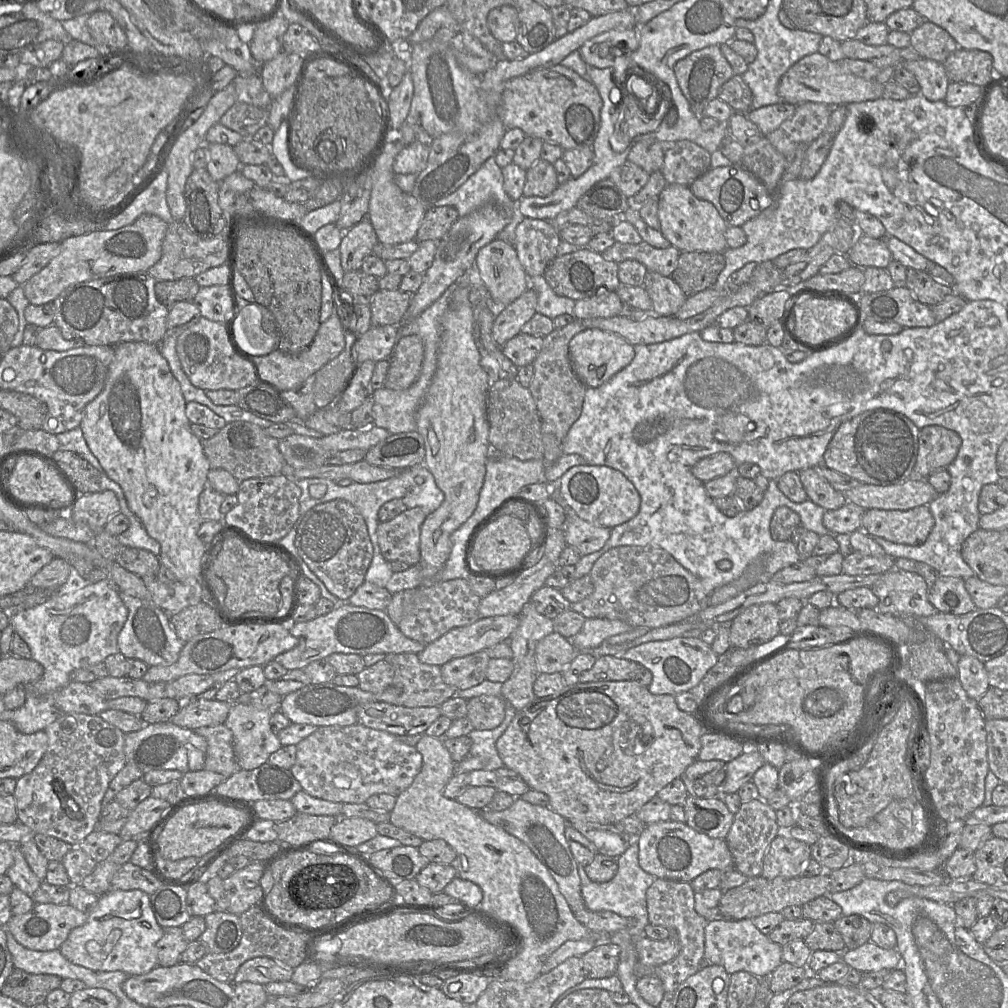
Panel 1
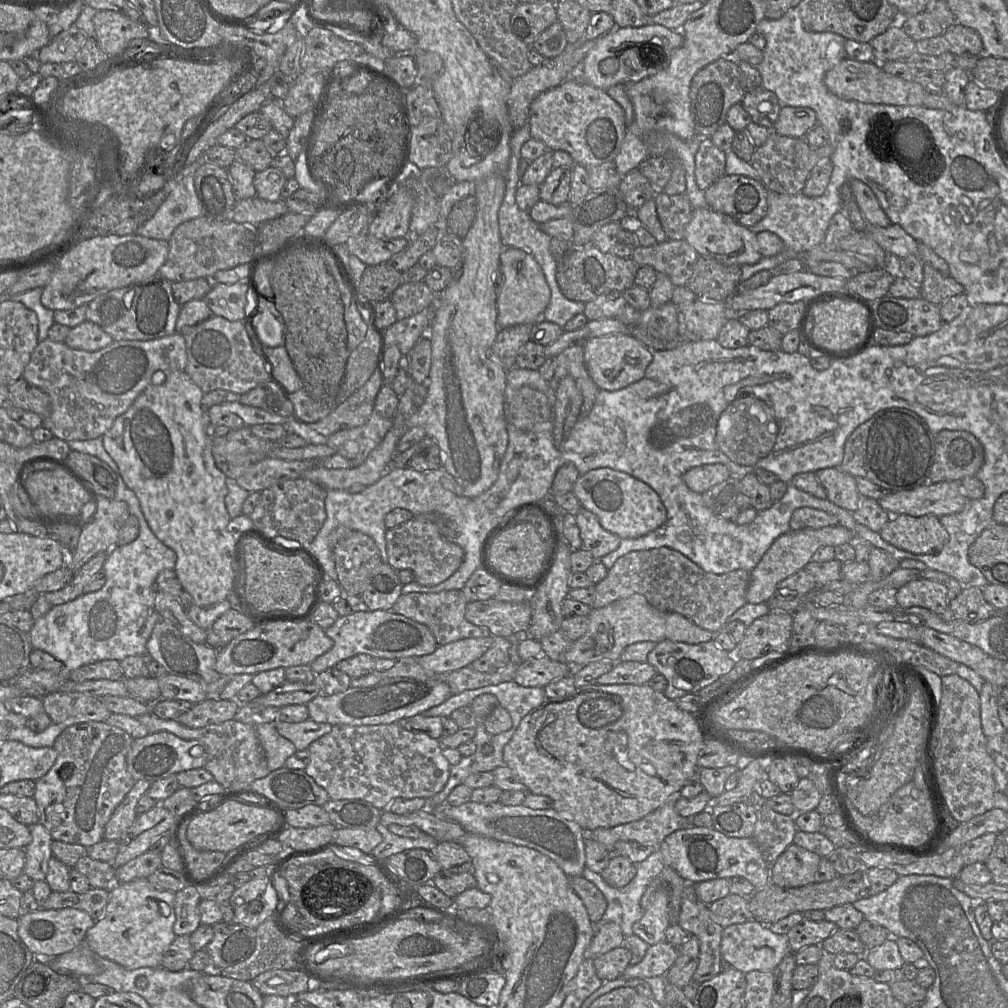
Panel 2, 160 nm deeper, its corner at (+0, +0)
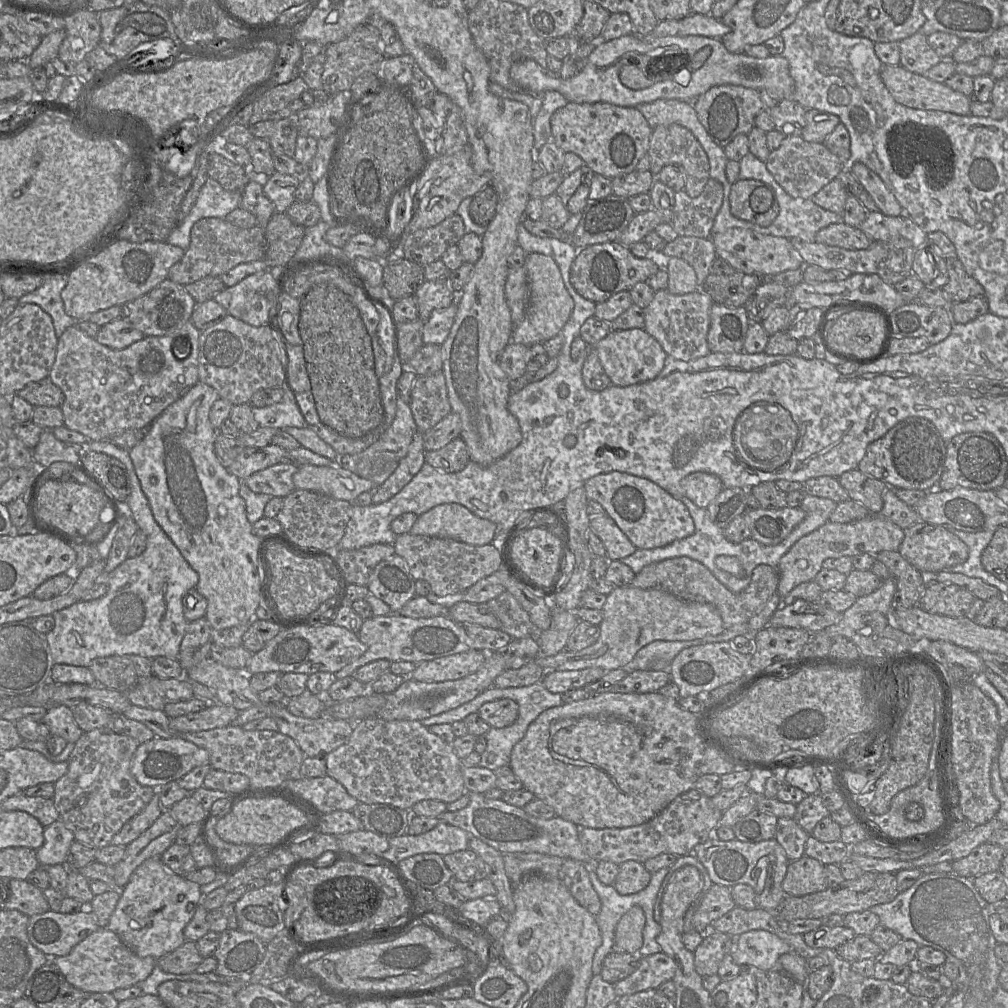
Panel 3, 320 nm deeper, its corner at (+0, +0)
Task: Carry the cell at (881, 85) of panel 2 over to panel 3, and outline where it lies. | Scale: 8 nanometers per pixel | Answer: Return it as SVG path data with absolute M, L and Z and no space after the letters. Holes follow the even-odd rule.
M884 65L881 79L896 102L914 109L971 115L972 96L966 96L946 86L910 72L897 65Z

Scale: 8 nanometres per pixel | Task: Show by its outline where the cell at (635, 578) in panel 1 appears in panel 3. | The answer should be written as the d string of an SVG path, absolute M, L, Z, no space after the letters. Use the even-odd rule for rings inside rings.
M675 557L645 566L636 574L631 586L640 589L657 589L670 593L685 602L706 603L714 606L721 615L724 628L749 619L777 593L779 573L776 568L760 564L753 570L747 588L741 593L733 593L721 584L700 562L688 557Z

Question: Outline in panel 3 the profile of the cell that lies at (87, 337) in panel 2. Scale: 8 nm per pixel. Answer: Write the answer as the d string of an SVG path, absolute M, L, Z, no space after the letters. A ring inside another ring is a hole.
M120 318L102 325L95 339L111 349L124 349L144 337L128 319Z

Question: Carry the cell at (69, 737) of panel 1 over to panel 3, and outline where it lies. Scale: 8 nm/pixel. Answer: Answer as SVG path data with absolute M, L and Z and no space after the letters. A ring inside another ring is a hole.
M108 727L84 732L74 743L67 760L68 771L54 783L52 798L59 819L73 833L75 840L99 849L111 844L113 836L132 817L140 813L156 794L156 789L140 785L130 772L131 761L139 743L127 735L113 732Z

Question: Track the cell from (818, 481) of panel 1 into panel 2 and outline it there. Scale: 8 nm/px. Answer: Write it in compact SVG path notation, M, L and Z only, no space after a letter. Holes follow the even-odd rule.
M839 467L820 469L814 473L825 488L829 501L852 513L859 508L862 496L854 476Z

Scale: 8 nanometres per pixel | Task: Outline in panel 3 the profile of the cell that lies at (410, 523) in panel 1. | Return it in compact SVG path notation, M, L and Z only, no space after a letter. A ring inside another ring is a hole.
M405 533L397 535L395 554L402 557L416 580L427 581L432 593L446 596L465 592L479 580L497 572L504 564L504 556L494 545L474 546L447 538Z

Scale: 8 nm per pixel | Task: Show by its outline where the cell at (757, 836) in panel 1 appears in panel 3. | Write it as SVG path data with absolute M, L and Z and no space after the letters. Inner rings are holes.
M778 818L774 839L785 850L789 861L794 861L805 855L805 844L809 834L794 818Z

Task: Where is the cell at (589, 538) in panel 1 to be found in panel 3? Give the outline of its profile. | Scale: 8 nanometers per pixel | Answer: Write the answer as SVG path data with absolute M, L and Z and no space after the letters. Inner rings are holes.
M607 514L590 516L590 530L601 539L607 551L606 558L611 561L619 561L637 550L617 523Z

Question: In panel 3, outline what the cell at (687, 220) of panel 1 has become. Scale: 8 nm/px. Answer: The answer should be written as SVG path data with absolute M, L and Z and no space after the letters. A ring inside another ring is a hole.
M730 228L725 232L712 234L710 239L718 258L749 275L770 279L778 273L804 267L802 257L788 238L759 234L743 228Z

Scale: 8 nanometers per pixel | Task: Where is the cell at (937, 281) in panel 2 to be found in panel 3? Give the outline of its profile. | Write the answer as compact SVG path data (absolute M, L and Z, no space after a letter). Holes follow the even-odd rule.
M957 256L946 259L947 262L943 261L943 264L947 272L947 282L941 289L951 302L963 302L984 295L983 286L966 272Z

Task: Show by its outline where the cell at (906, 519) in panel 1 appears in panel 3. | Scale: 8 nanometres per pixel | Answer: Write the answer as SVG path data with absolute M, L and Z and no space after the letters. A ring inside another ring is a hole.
M924 521L904 529L898 552L925 575L935 575L965 562L968 546L943 525Z

